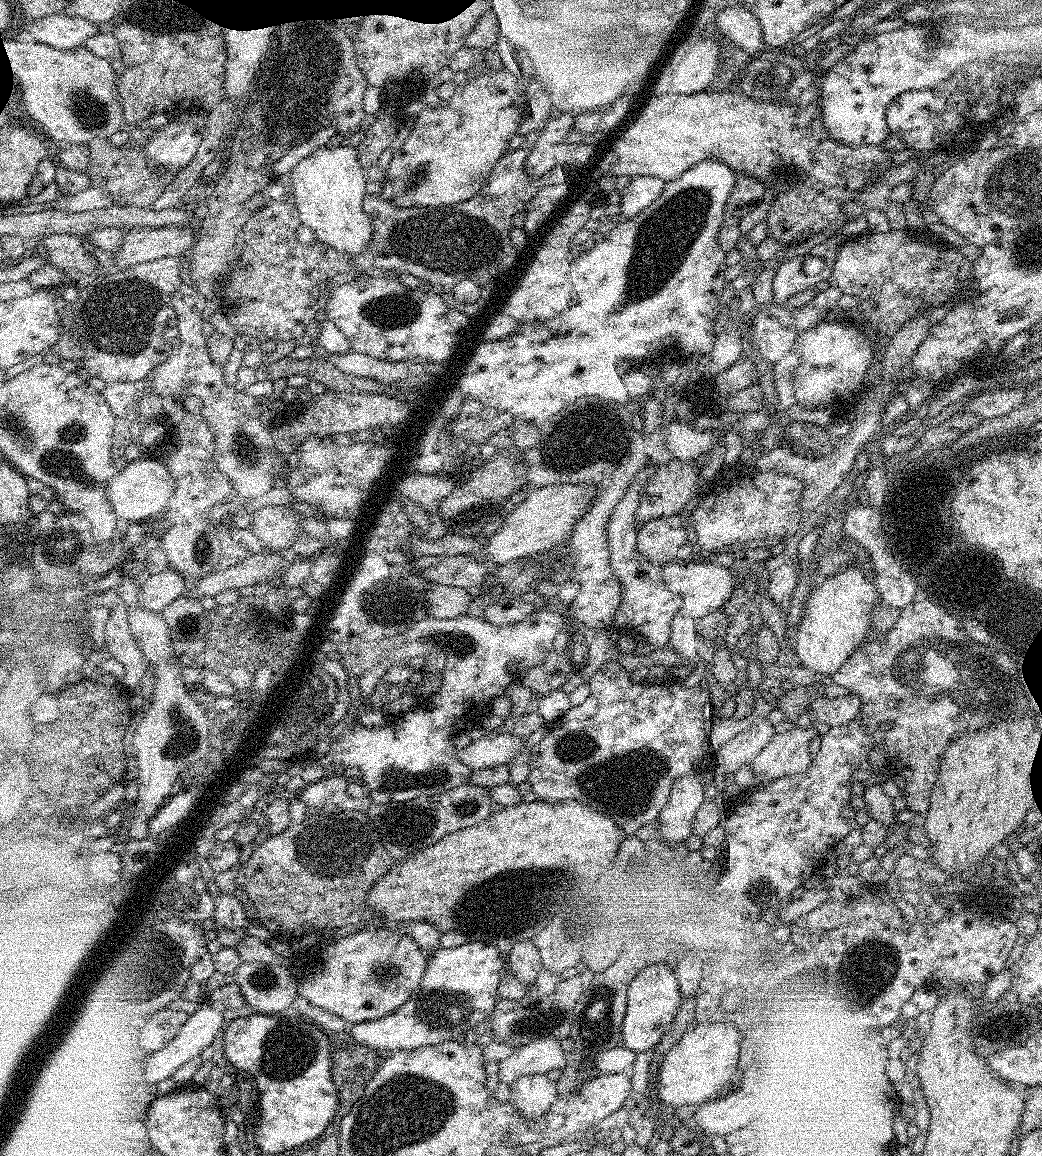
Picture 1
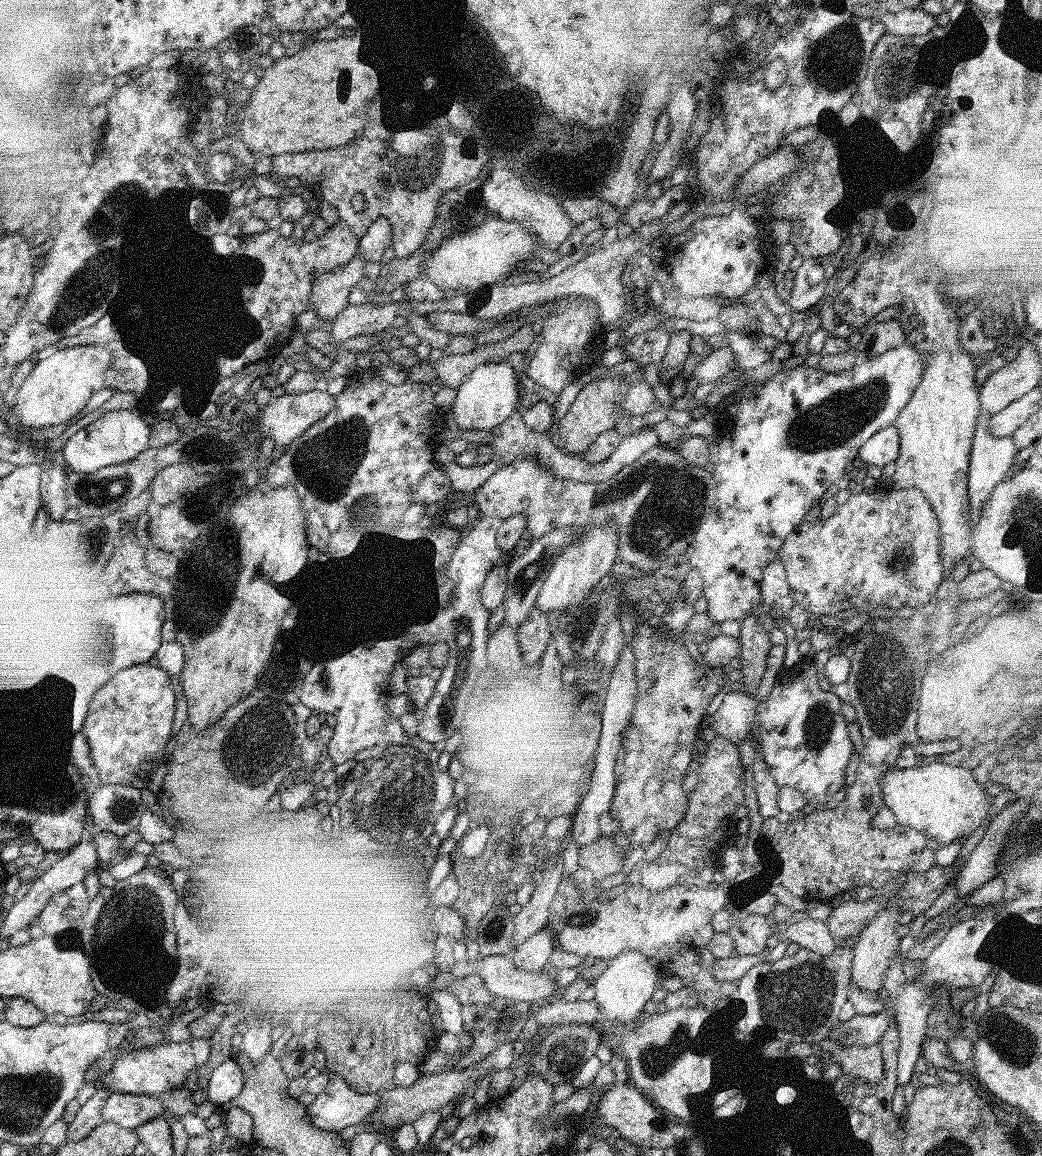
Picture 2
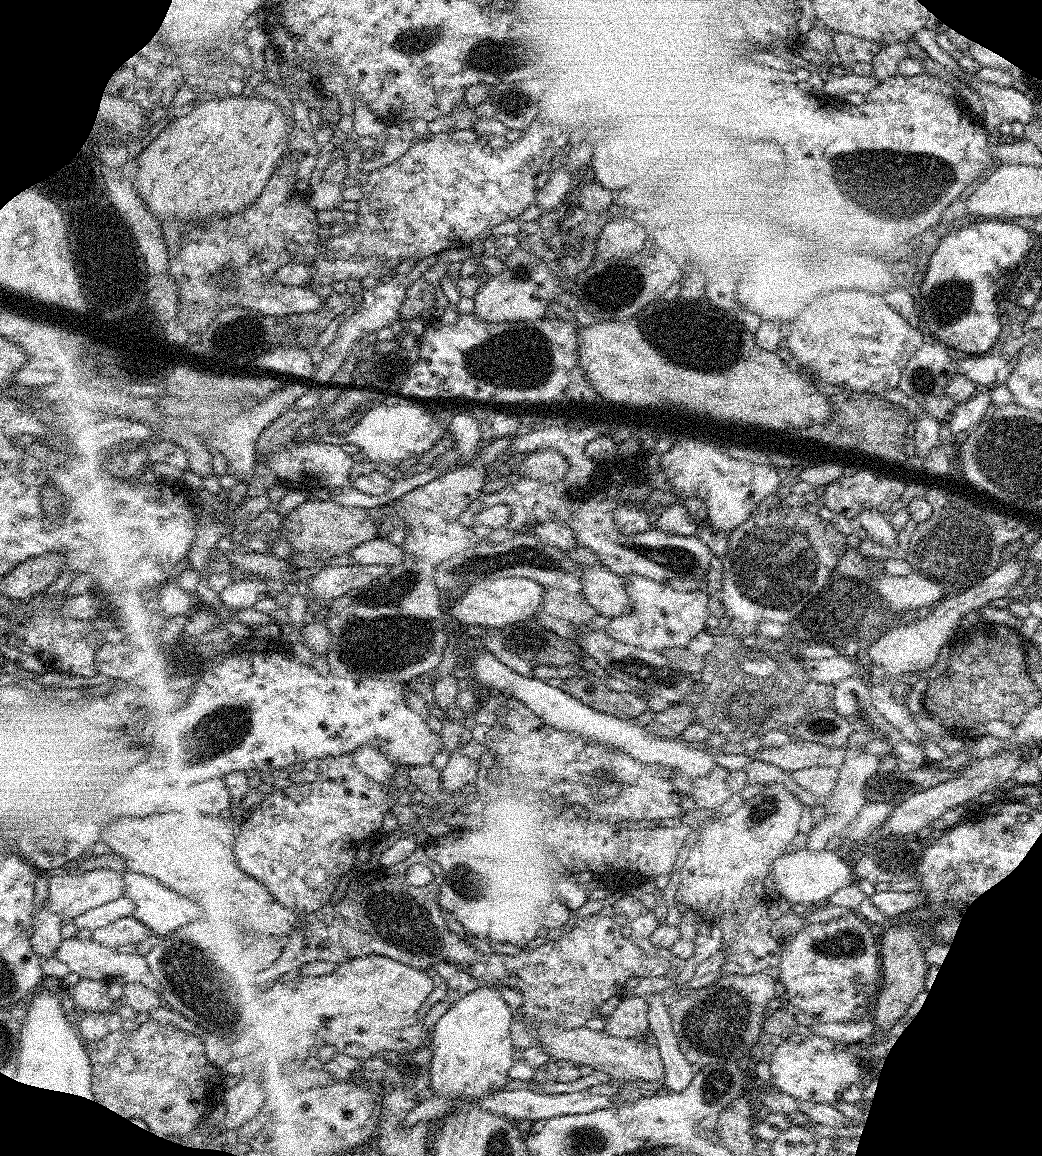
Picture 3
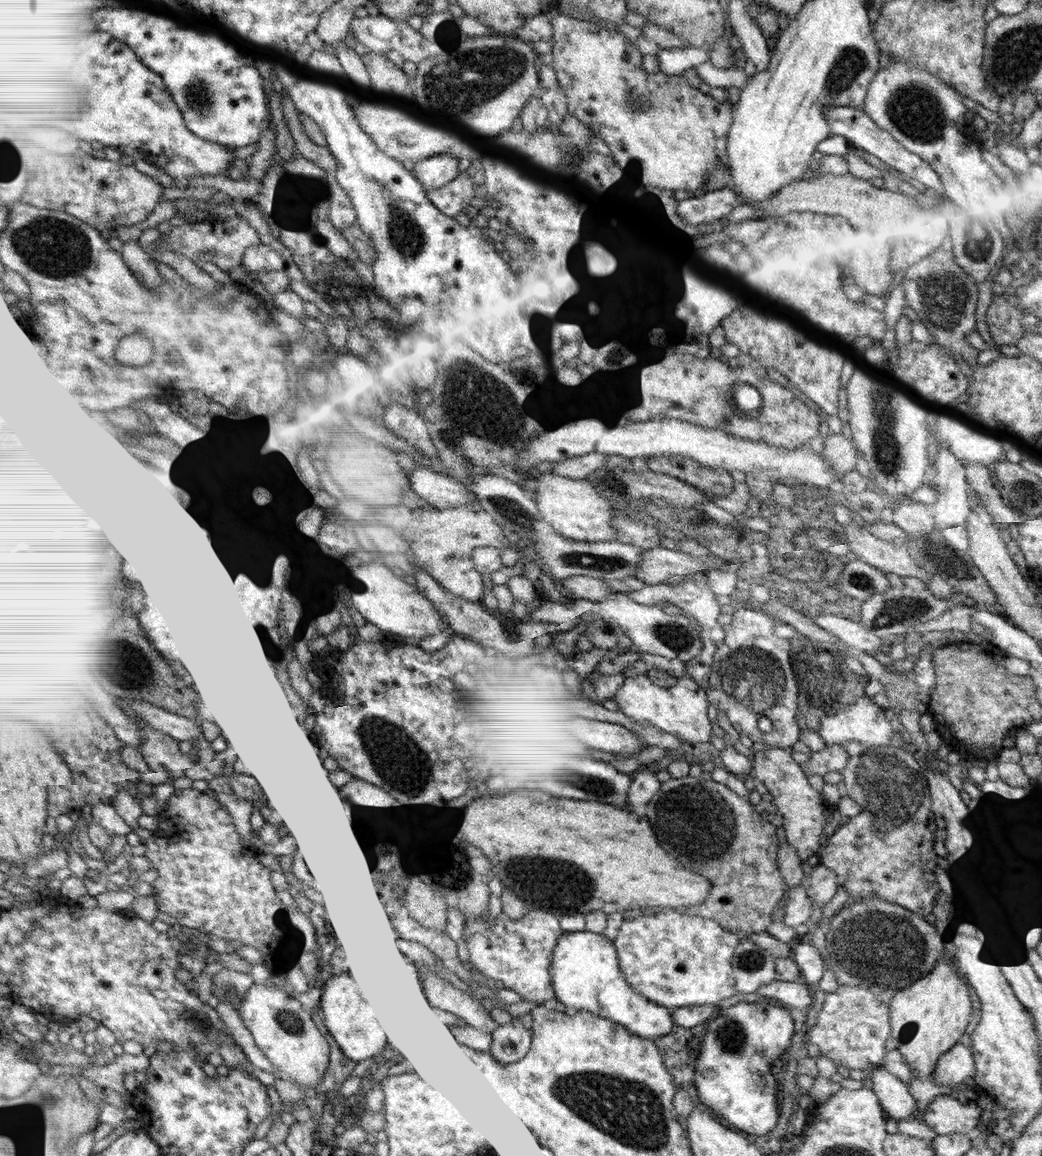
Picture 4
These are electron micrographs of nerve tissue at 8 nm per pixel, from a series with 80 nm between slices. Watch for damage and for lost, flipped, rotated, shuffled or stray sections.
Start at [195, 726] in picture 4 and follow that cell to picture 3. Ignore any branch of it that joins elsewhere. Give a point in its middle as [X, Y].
[231, 258]

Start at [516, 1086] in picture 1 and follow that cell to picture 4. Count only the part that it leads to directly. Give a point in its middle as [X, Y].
[510, 1043]

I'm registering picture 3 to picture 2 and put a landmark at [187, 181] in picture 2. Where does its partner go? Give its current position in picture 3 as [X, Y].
[366, 80]

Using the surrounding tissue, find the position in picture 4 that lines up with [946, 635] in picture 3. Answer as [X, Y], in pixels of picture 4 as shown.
[924, 718]

